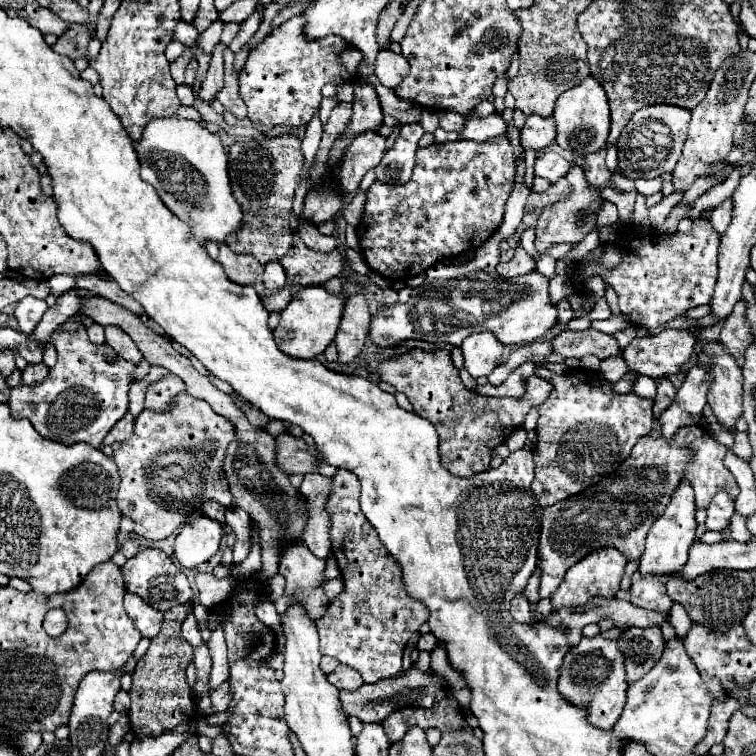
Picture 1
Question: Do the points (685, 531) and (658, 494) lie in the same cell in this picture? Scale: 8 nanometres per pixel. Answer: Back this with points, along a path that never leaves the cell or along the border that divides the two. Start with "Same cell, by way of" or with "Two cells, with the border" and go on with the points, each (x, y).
Two cells, with the border (650, 530), (653, 522), (669, 505), (673, 492), (684, 482)

